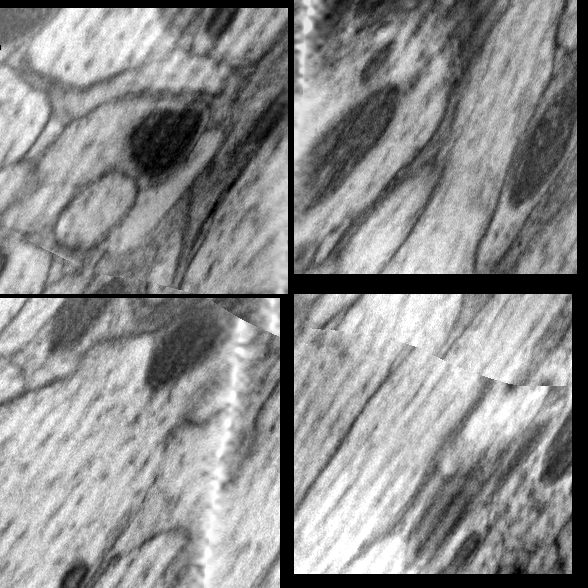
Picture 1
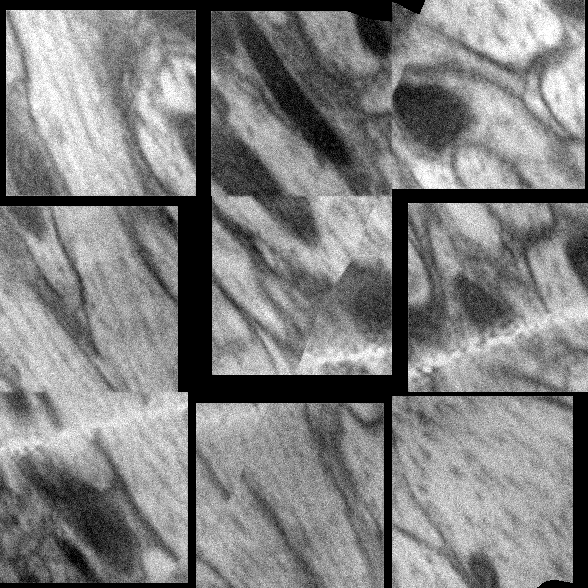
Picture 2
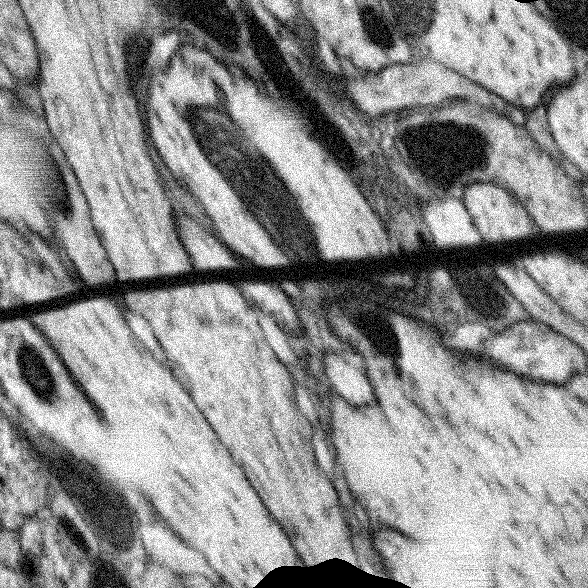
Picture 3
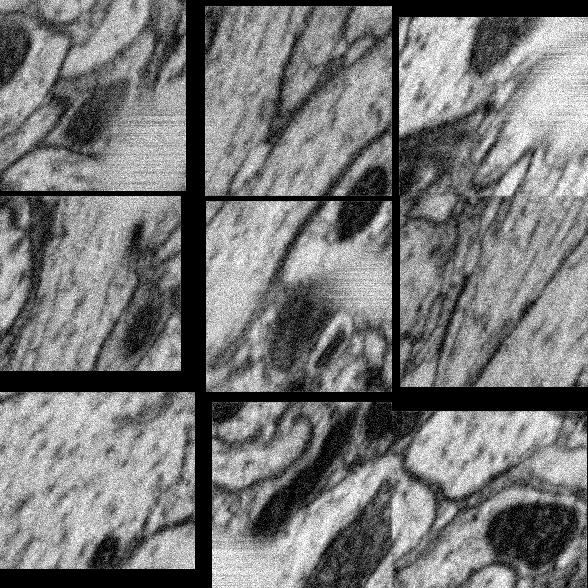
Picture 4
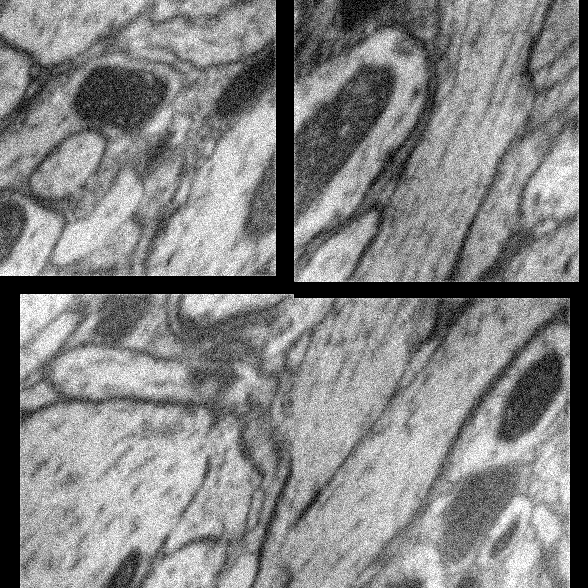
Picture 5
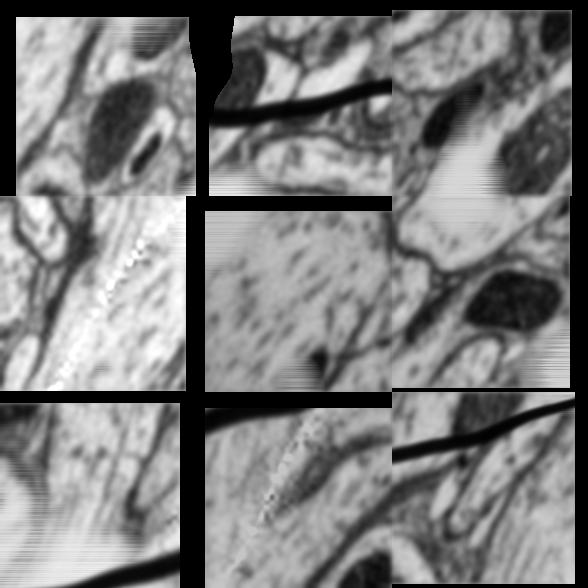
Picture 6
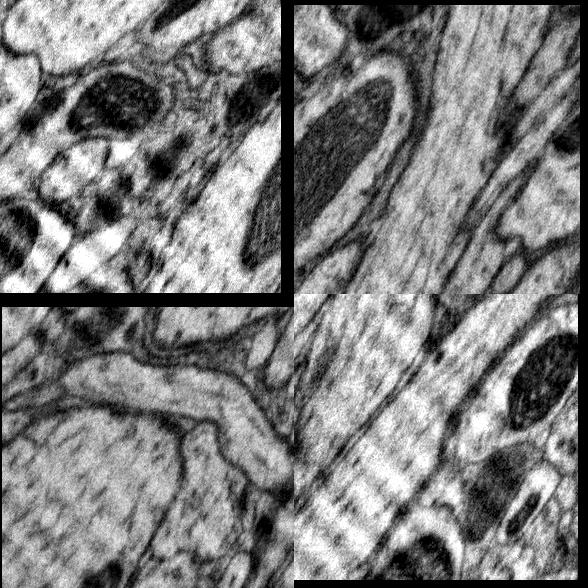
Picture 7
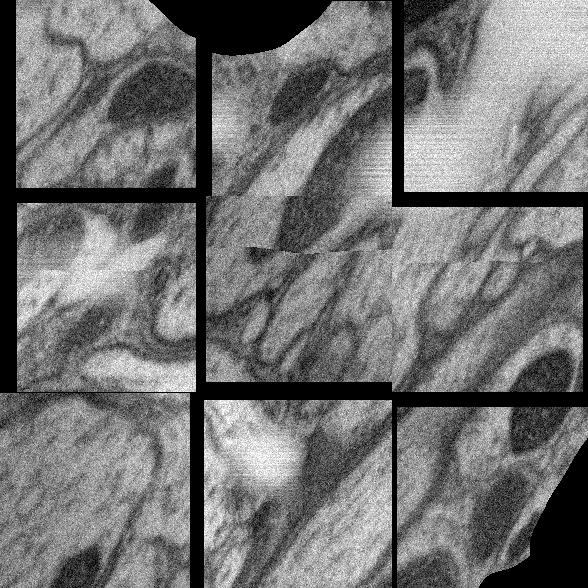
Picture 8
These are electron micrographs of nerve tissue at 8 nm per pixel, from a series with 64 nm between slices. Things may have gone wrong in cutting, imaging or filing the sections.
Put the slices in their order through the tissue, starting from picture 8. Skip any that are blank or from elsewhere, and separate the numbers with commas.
8, 7, 6, 5, 4, 3, 2, 1

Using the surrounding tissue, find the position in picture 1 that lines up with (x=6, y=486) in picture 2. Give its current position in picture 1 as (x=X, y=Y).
(x=544, y=471)

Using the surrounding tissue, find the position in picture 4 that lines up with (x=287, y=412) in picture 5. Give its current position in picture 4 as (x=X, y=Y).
(x=471, y=212)

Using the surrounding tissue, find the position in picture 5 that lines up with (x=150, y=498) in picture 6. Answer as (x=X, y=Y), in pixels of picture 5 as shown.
(x=539, y=68)

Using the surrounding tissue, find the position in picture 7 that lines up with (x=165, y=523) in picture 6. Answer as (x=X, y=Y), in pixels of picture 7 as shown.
(x=553, y=105)

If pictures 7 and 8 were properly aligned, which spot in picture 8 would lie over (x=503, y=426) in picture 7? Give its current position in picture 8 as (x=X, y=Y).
(x=504, y=451)

